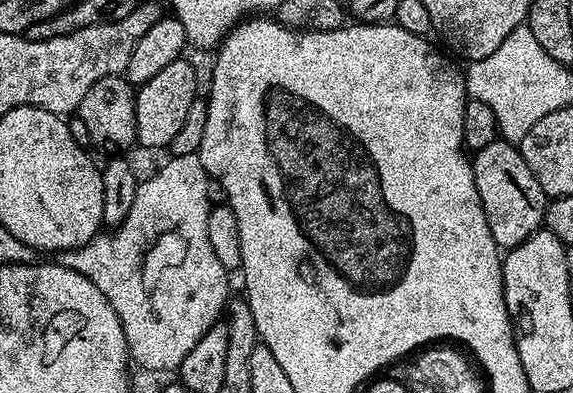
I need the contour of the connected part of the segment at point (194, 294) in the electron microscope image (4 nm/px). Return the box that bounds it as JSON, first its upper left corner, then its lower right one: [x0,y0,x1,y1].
[60,154,232,372]

